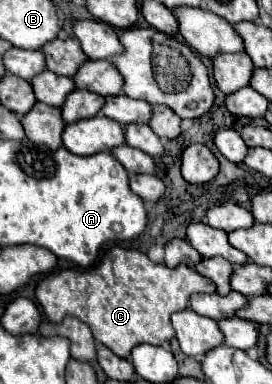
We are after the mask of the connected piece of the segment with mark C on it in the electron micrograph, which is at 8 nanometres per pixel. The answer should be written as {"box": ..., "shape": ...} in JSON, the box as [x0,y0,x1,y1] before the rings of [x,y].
{"box":[35,246,213,358],"shape":[[[111,246],[103,258],[99,260],[97,266],[87,268],[87,270],[59,270],[59,272],[51,272],[47,278],[37,282],[35,288],[35,298],[41,304],[45,316],[51,322],[61,322],[67,314],[77,316],[81,322],[85,322],[91,332],[93,338],[101,344],[105,344],[113,354],[117,354],[119,358],[127,358],[131,348],[137,344],[155,344],[155,346],[163,346],[173,338],[173,326],[171,326],[171,314],[185,310],[189,296],[195,292],[213,292],[213,282],[205,276],[201,276],[199,272],[193,272],[193,268],[179,264],[175,268],[167,268],[165,264],[155,264],[151,262],[143,252],[139,250],[129,250],[129,248],[121,248],[121,246]]]}

